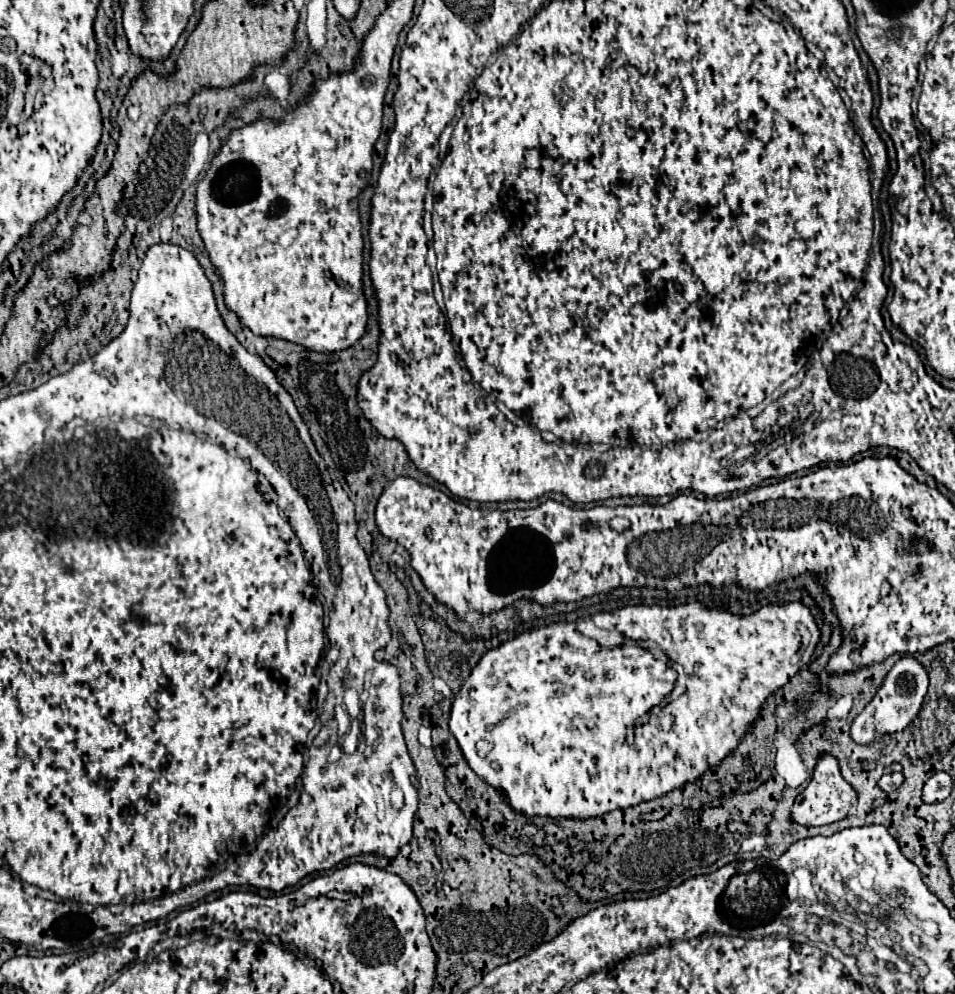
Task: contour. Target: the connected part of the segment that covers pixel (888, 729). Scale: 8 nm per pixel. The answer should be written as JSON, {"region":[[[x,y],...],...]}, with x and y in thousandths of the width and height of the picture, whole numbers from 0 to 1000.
{"region":[[[956,660],[941,662],[937,666],[937,670],[933,672],[933,676],[927,680],[925,690],[918,694],[914,704],[893,725],[891,742],[897,748],[912,748],[920,740],[948,734],[956,726],[956,722],[960,720],[960,716],[966,708],[966,702],[971,698],[971,690],[973,690],[973,680],[971,680],[969,670],[962,664],[958,664]]]}

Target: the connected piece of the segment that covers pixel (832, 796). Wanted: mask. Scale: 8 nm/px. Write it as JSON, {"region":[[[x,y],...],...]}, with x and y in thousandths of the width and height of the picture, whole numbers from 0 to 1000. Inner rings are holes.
{"region":[[[869,759],[860,760],[847,791],[832,803],[830,825],[841,831],[862,831],[862,829],[870,829],[885,823],[889,819],[891,805],[885,805],[889,797],[883,797],[883,787],[886,786],[881,780],[876,764]]]}

